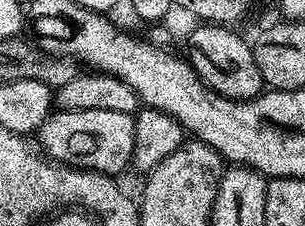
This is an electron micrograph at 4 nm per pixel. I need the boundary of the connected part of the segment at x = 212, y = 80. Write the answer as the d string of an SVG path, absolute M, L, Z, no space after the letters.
M197 24L197 27L189 34L189 58L187 57L188 65L191 67L193 73L205 84L211 91L216 91L218 95L224 96L227 99L232 100L252 100L257 97L258 94L262 93L265 81L263 76L259 72L259 64L255 64L255 56L253 55L253 47L248 41L244 42L239 35L236 34L236 29L230 28L225 24Z

